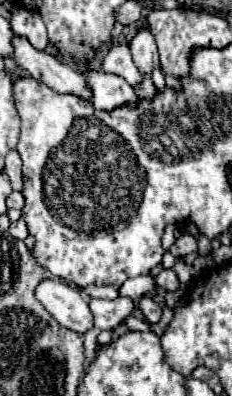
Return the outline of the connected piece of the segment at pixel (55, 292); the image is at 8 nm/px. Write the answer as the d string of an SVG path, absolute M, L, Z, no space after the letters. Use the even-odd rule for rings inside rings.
M43 280L35 296L61 326L77 334L85 334L93 328L93 314L87 300L77 288L67 286L63 280Z

